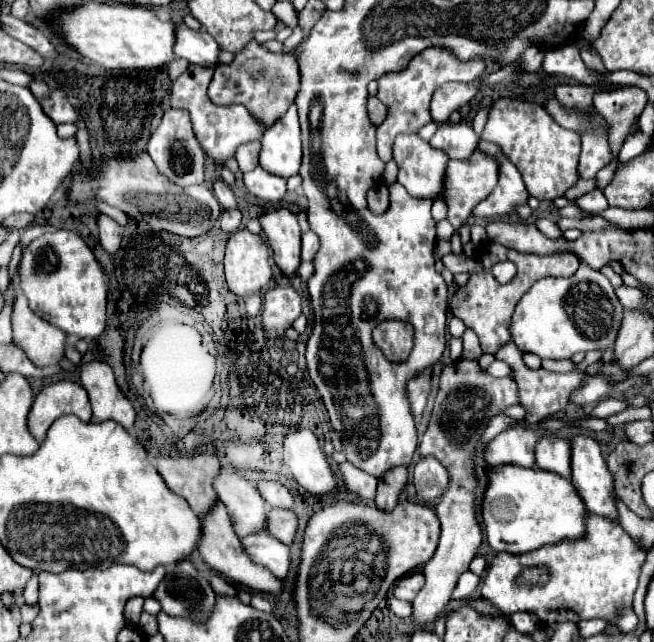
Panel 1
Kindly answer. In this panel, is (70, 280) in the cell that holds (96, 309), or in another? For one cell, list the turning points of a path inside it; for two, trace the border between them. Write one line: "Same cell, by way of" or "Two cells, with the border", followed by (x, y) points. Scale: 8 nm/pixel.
Same cell, by way of (90, 303)

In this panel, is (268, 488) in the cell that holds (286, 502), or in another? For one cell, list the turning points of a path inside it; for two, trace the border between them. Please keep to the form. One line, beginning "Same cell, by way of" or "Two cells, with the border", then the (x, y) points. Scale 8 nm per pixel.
Same cell, by way of (276, 498)

